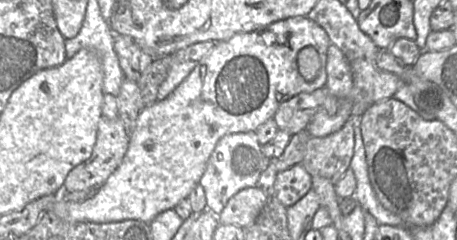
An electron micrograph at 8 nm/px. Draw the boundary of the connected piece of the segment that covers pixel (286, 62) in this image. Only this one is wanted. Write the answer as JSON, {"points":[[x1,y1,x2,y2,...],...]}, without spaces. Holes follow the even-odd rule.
{"points":[[309,16,279,20,262,29,238,33,228,40,215,43,214,48,198,61,192,72,168,97,141,110,122,163,104,183,84,191,62,191,58,195,51,208,58,217,68,222,139,220,151,223,160,213,174,209,179,202,188,198,200,183,209,158,223,136,256,131,273,118,283,102,299,93,312,93,326,86,327,50,331,41,326,31],[307,46,314,47,321,60,321,68,313,81,306,81,298,70,297,55]]}

